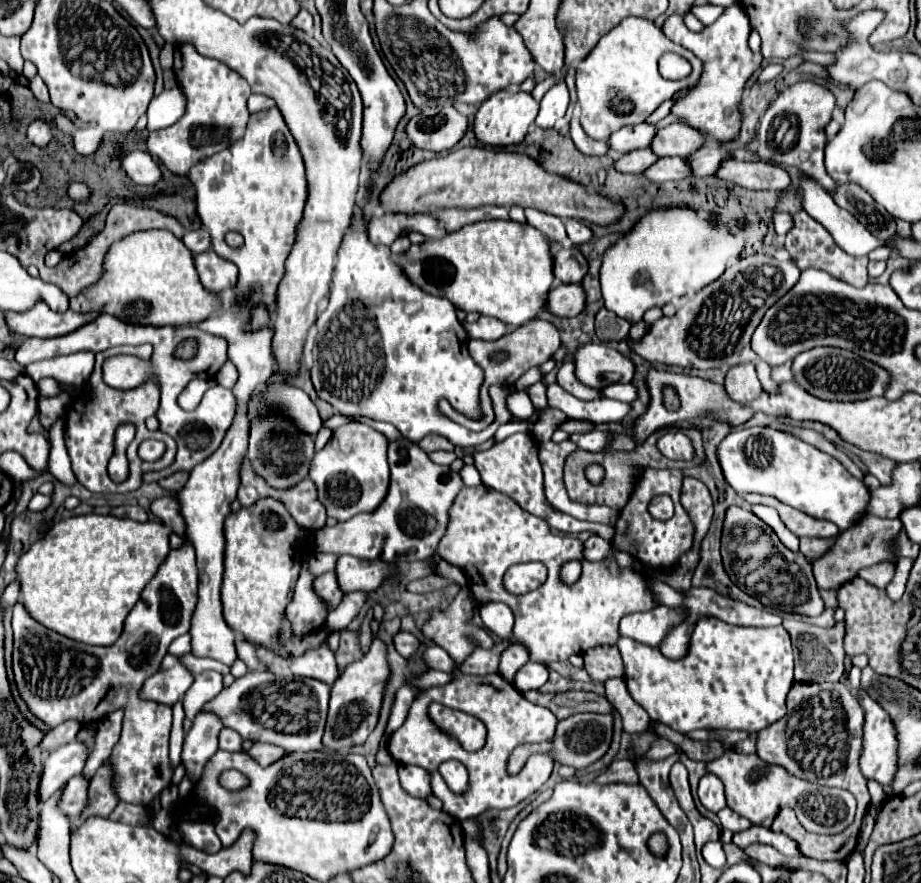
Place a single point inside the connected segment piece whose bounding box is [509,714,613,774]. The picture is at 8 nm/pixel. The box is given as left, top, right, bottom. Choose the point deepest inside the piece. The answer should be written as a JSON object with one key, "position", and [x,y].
{"position":[579,740]}

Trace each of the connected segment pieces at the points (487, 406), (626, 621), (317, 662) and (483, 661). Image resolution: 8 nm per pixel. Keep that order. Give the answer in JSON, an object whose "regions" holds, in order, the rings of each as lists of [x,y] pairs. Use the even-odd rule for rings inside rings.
{"regions":[[[[533,318],[531,322],[519,326],[517,330],[505,334],[503,338],[495,340],[495,342],[485,342],[485,340],[469,340],[469,354],[475,362],[479,362],[479,366],[483,368],[483,374],[485,374],[485,380],[481,384],[481,392],[479,392],[479,400],[481,400],[481,412],[483,412],[483,420],[475,422],[475,420],[469,420],[467,416],[459,414],[449,402],[441,400],[439,402],[439,410],[443,410],[443,414],[451,420],[455,420],[457,424],[469,428],[469,430],[483,430],[487,428],[491,422],[493,422],[493,410],[491,410],[491,402],[489,402],[489,396],[487,396],[487,388],[491,384],[509,384],[515,376],[515,380],[519,380],[531,366],[539,366],[543,362],[547,362],[549,358],[553,356],[553,352],[559,348],[559,330],[547,322],[547,320],[541,320],[541,318]],[[495,350],[507,350],[509,352],[509,358],[501,364],[495,364],[495,362],[489,362],[489,354],[495,352]]],[[[655,606],[651,610],[627,614],[625,618],[621,618],[619,634],[643,642],[647,646],[659,648],[663,636],[667,636],[675,626],[679,626],[683,618],[687,618],[683,610],[671,610],[669,606]]],[[[323,642],[323,646],[315,650],[307,650],[301,658],[295,658],[289,668],[295,676],[309,676],[327,684],[333,684],[339,674],[335,654],[327,642]]],[[[507,642],[497,644],[493,650],[482,650],[477,647],[474,652],[463,662],[465,674],[487,674],[495,672],[499,664],[499,654],[505,650]]]]}

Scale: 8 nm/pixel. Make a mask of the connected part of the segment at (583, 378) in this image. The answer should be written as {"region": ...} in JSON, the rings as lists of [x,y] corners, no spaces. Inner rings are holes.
{"region":[[[581,344],[575,354],[575,376],[589,388],[605,388],[615,382],[631,382],[633,362],[605,344]]]}

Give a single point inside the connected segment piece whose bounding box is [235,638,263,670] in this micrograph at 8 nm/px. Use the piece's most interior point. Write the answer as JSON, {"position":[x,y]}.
{"position":[245,650]}

